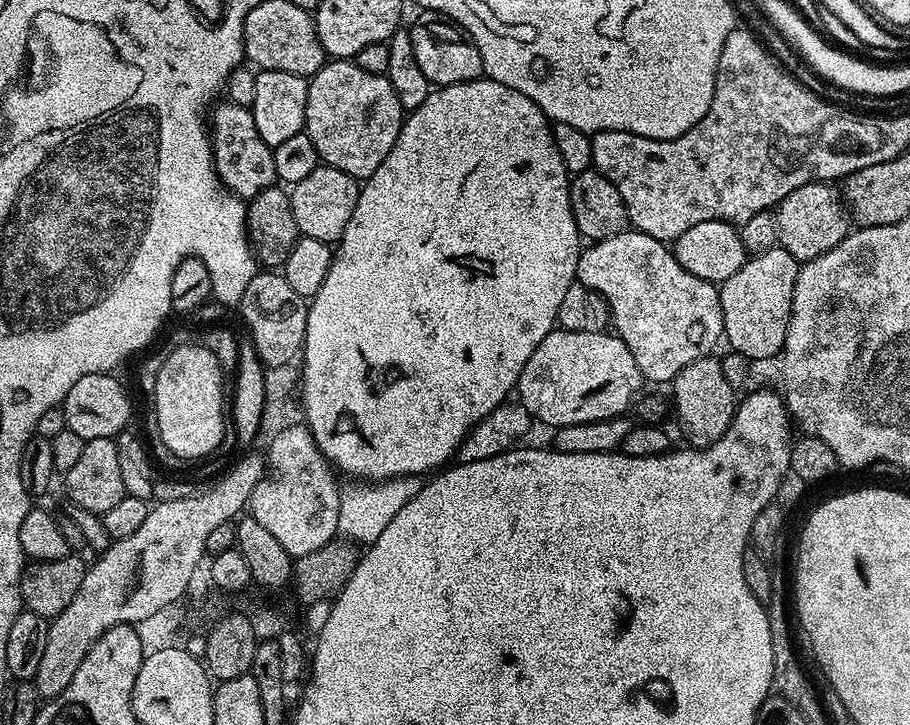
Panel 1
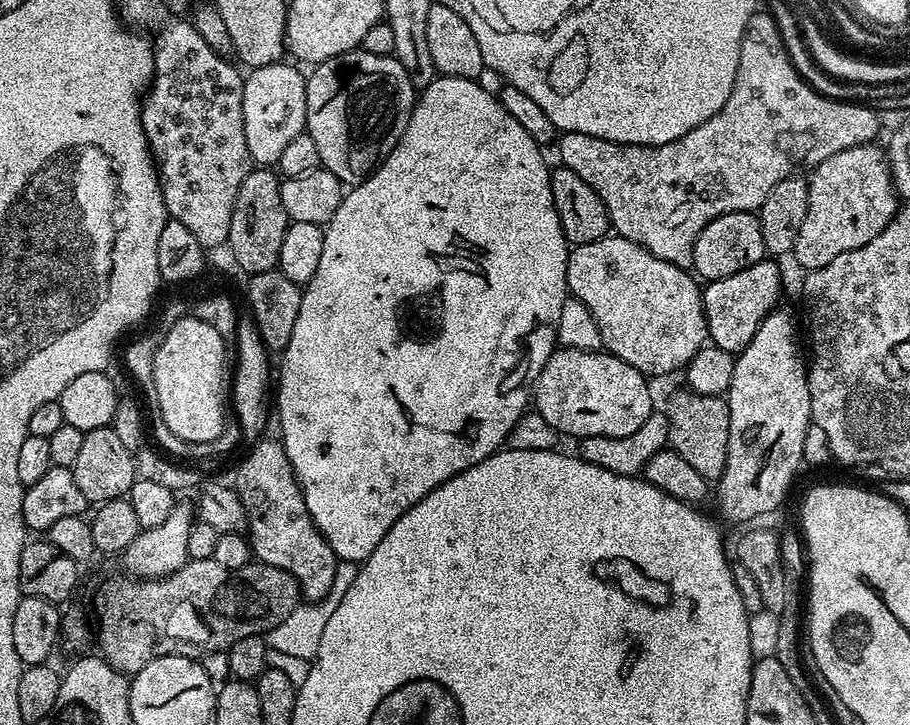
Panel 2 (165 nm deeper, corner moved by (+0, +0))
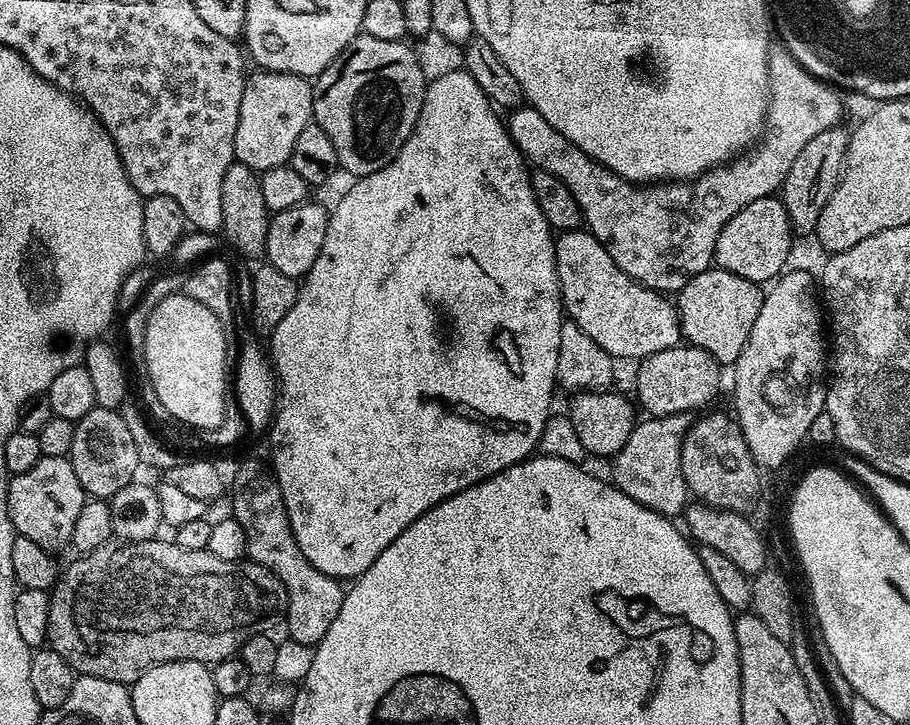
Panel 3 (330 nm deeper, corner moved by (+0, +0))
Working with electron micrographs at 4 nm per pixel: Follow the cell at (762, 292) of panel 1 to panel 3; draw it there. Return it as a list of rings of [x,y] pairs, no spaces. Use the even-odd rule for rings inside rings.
[[[710,267],[702,274],[692,276],[675,297],[674,307],[680,317],[680,335],[691,347],[706,350],[706,354],[715,358],[717,364],[735,365],[752,336],[754,318],[758,318],[763,301],[761,285],[738,278],[738,274],[730,274],[725,268]]]

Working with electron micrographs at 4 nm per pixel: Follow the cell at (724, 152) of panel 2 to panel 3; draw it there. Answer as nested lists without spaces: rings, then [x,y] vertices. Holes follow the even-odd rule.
[[[771,45],[768,49],[768,115],[764,117],[758,143],[747,154],[717,164],[715,168],[701,172],[691,182],[660,182],[655,186],[644,187],[631,180],[624,180],[602,167],[597,160],[589,158],[565,136],[558,134],[558,130],[554,130],[554,126],[550,126],[550,122],[546,122],[546,118],[542,118],[542,114],[530,106],[515,109],[509,115],[512,117],[507,117],[506,127],[516,149],[533,169],[549,172],[566,182],[570,194],[574,194],[578,202],[587,231],[592,233],[592,237],[631,280],[637,280],[644,287],[661,294],[676,294],[686,286],[686,282],[690,282],[692,276],[713,267],[716,243],[730,218],[734,218],[738,210],[750,206],[750,202],[773,195],[783,184],[794,158],[802,154],[802,146],[806,146],[810,138],[822,134],[822,130],[830,130],[841,123],[841,97],[828,96],[828,92],[816,84],[816,77],[808,80],[808,75],[803,67],[796,68],[796,64],[792,64],[792,60],[780,52],[779,46]]]

